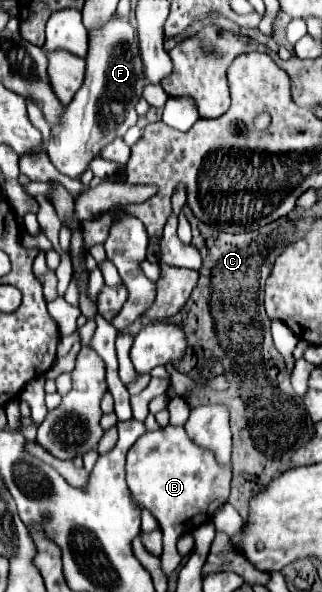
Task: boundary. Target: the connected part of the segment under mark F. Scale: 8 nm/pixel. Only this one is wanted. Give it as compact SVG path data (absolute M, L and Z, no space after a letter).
M112 16L104 26L90 30L88 36L86 78L72 102L64 108L60 124L52 128L46 146L50 162L60 174L70 178L78 178L106 144L124 136L126 130L136 124L136 102L142 98L142 90L148 84L140 58L138 32L126 18Z

